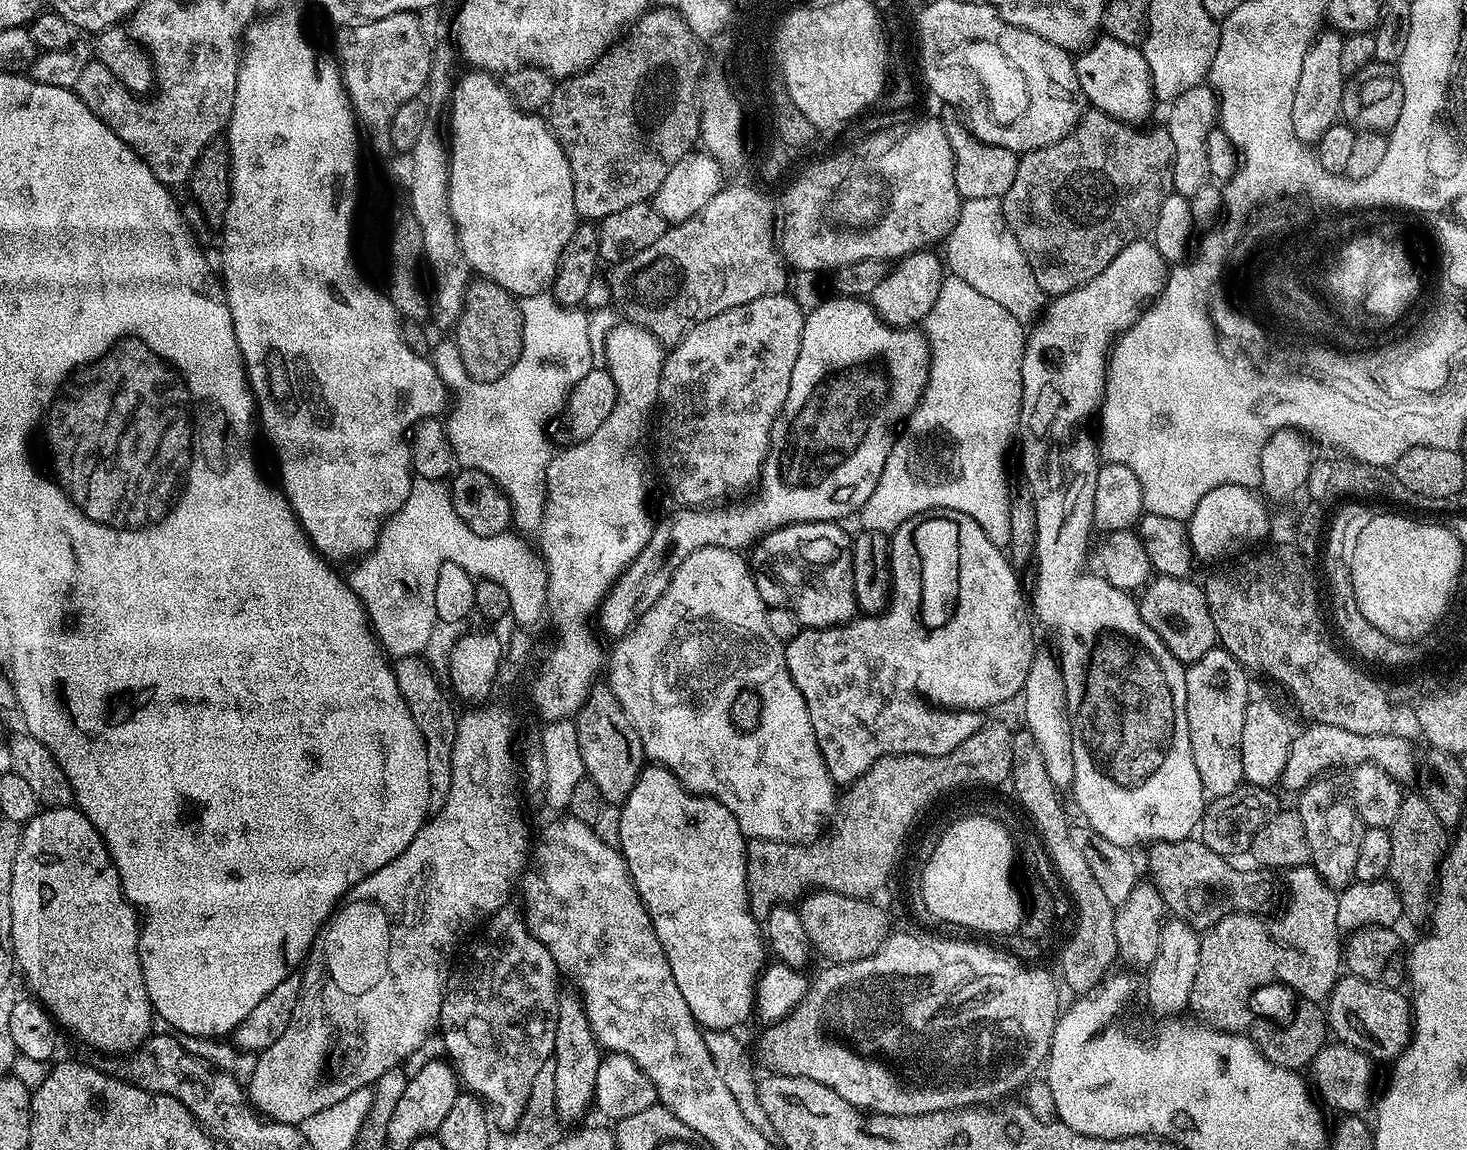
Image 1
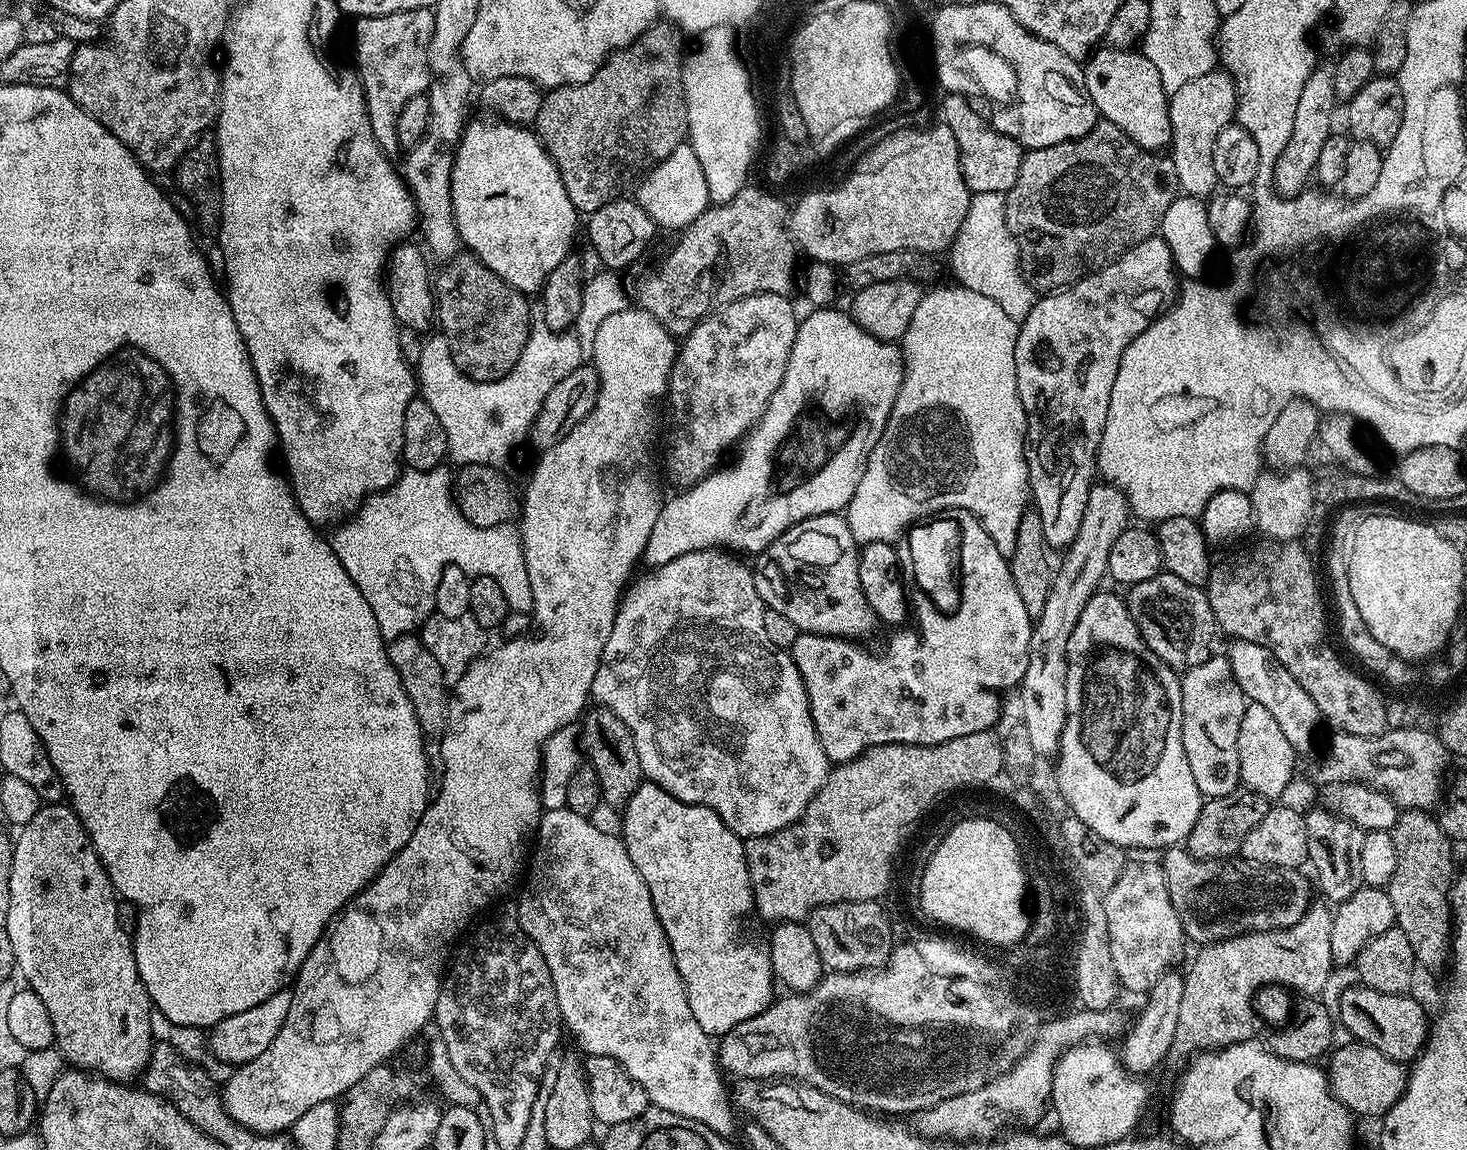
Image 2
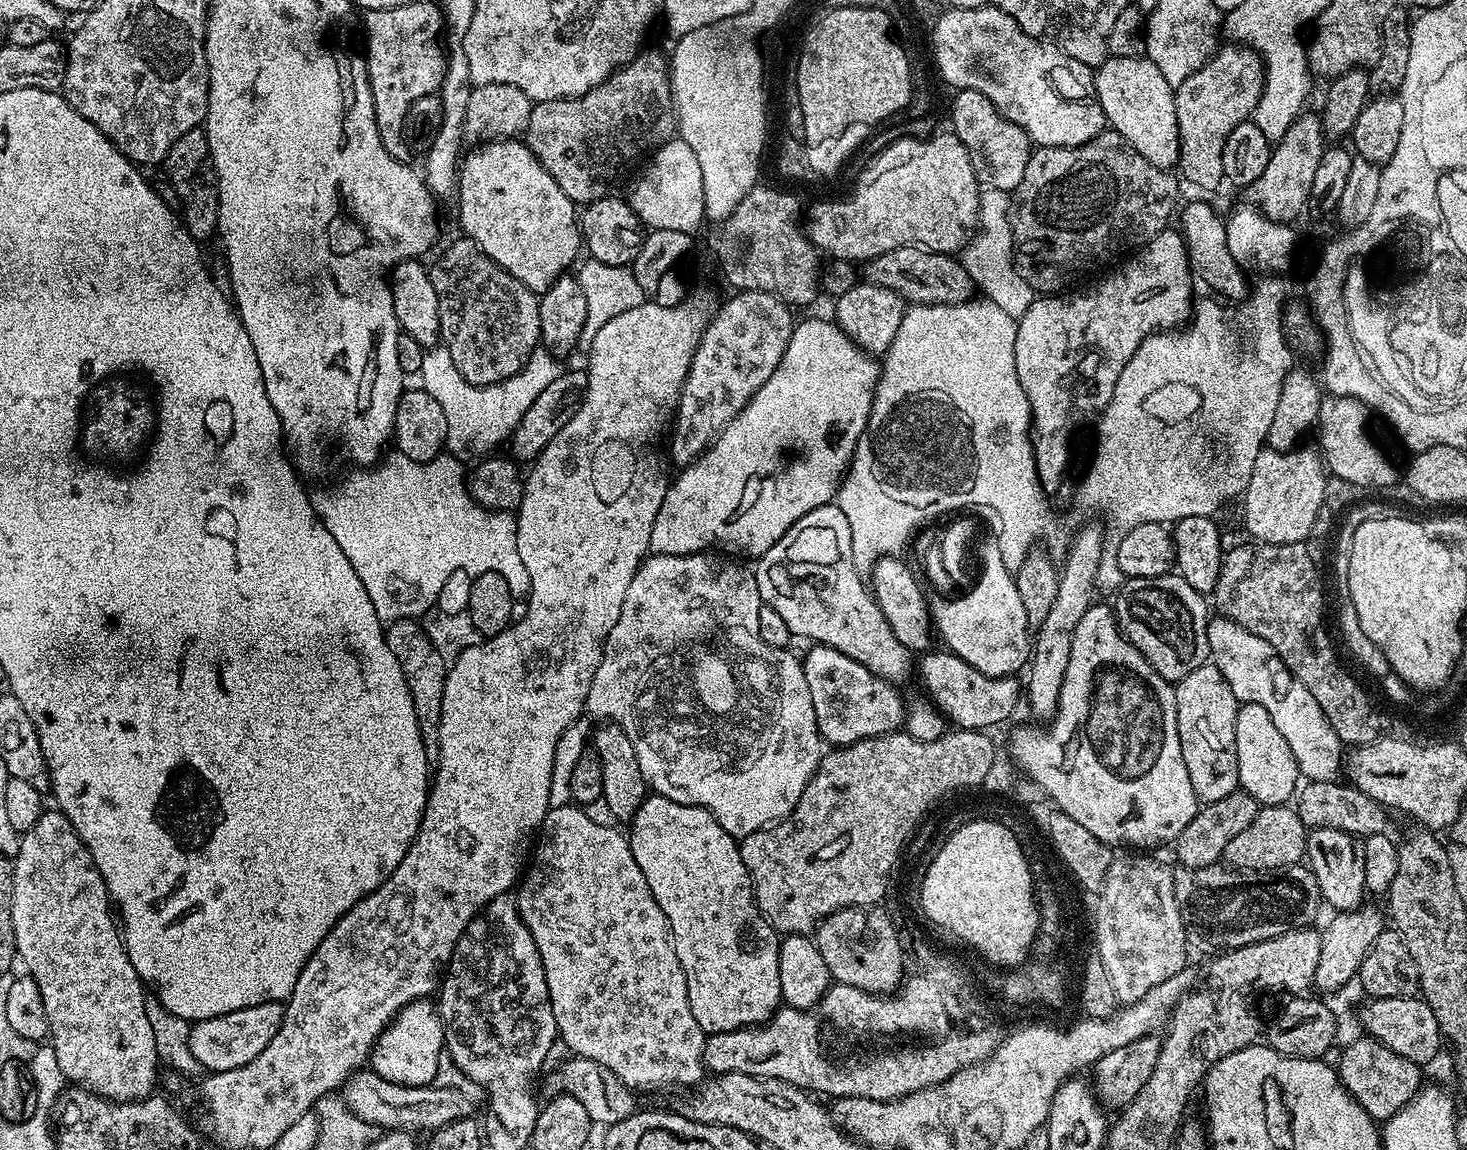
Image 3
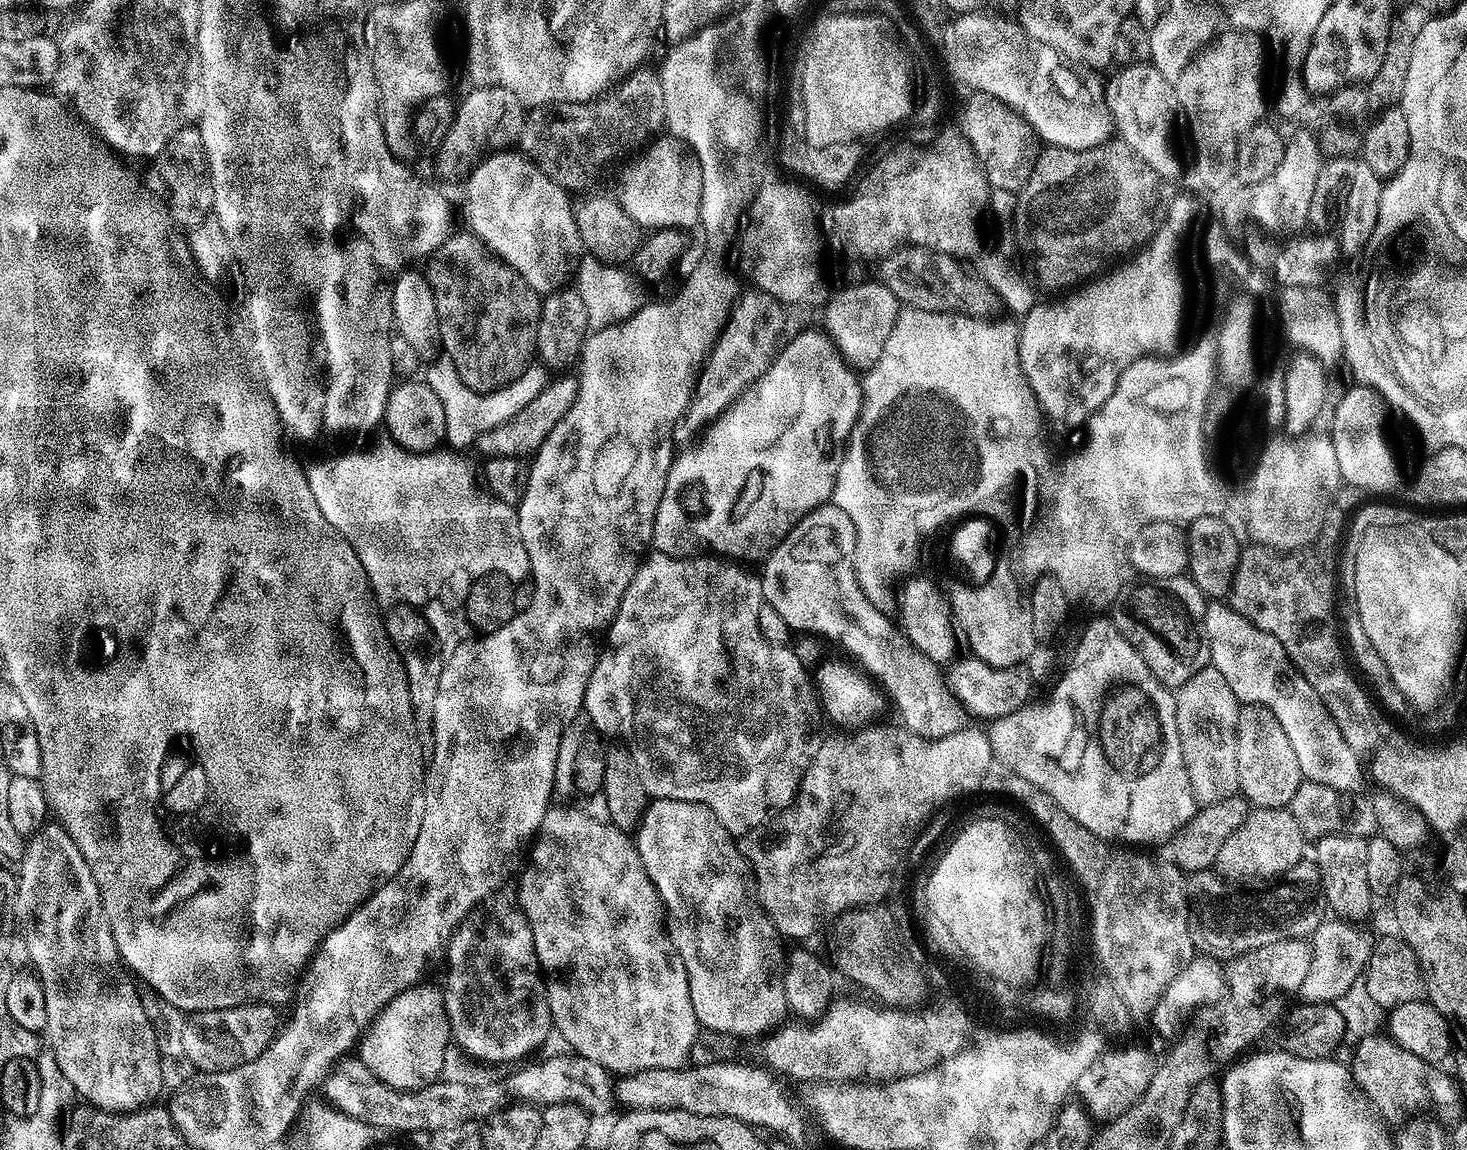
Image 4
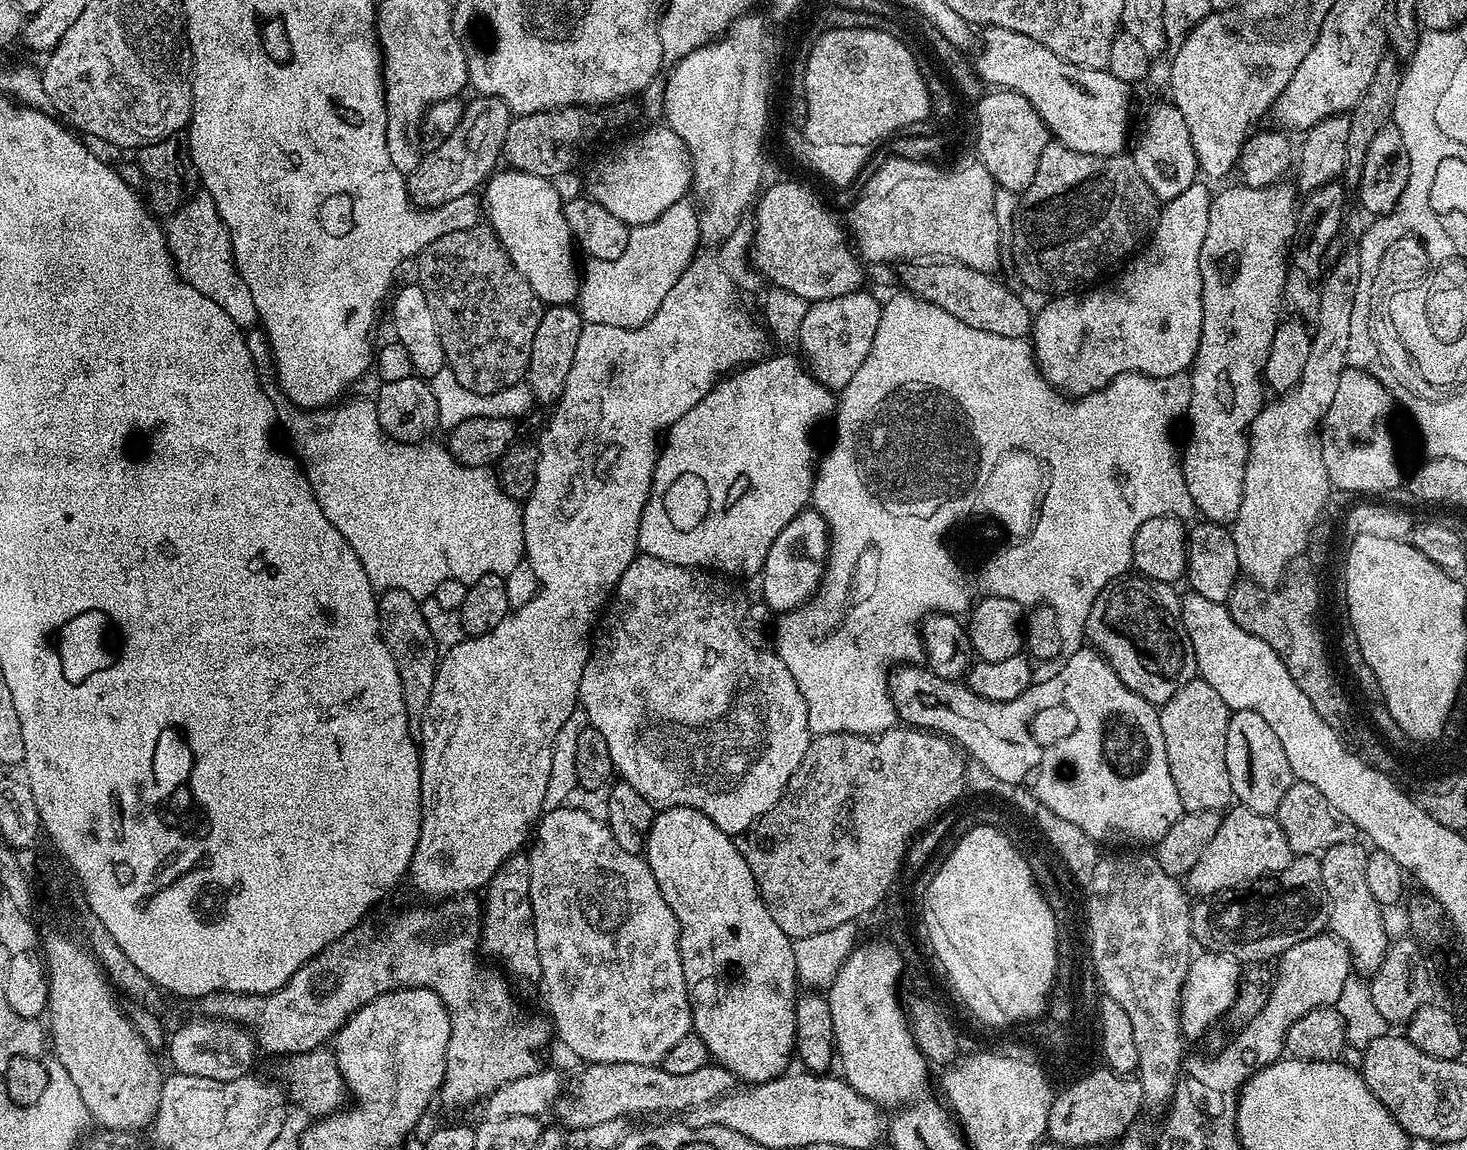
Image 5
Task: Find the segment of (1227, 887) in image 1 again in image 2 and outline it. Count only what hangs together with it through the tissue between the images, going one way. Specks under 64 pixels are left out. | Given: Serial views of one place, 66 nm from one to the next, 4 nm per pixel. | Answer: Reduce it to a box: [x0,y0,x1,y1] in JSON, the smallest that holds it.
[1163,846,1314,946]

